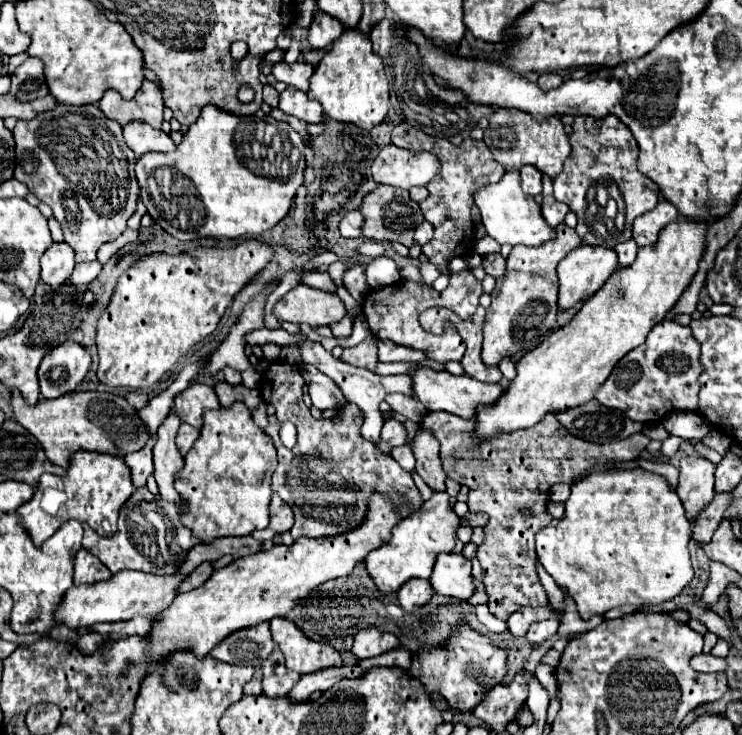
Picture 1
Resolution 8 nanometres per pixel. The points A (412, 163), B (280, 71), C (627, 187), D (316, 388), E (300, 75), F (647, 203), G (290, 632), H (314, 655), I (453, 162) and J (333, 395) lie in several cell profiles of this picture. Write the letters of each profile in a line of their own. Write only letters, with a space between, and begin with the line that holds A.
A
B E
C F
D J
G H
I

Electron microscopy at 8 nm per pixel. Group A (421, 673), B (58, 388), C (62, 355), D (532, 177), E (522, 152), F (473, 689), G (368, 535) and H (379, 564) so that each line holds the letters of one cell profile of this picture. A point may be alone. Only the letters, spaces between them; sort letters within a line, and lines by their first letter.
A F
B C
D
E
G
H

